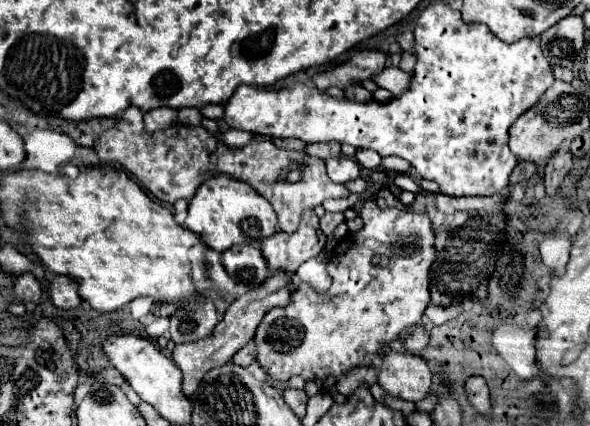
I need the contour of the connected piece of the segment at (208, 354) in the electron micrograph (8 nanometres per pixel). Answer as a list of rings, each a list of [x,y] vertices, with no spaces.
[[[274,273],[266,283],[252,287],[250,291],[246,291],[244,295],[240,295],[226,311],[224,319],[216,325],[216,329],[212,331],[210,337],[200,339],[200,341],[192,341],[192,343],[180,343],[174,347],[172,351],[172,359],[174,363],[180,367],[182,371],[182,395],[190,399],[190,395],[196,391],[200,379],[204,377],[204,373],[216,365],[224,365],[230,363],[234,353],[240,351],[248,341],[252,341],[256,327],[260,325],[262,317],[272,309],[272,307],[280,307],[280,305],[288,305],[288,297],[290,297],[290,289],[288,285],[288,277],[280,277],[280,273]]]

